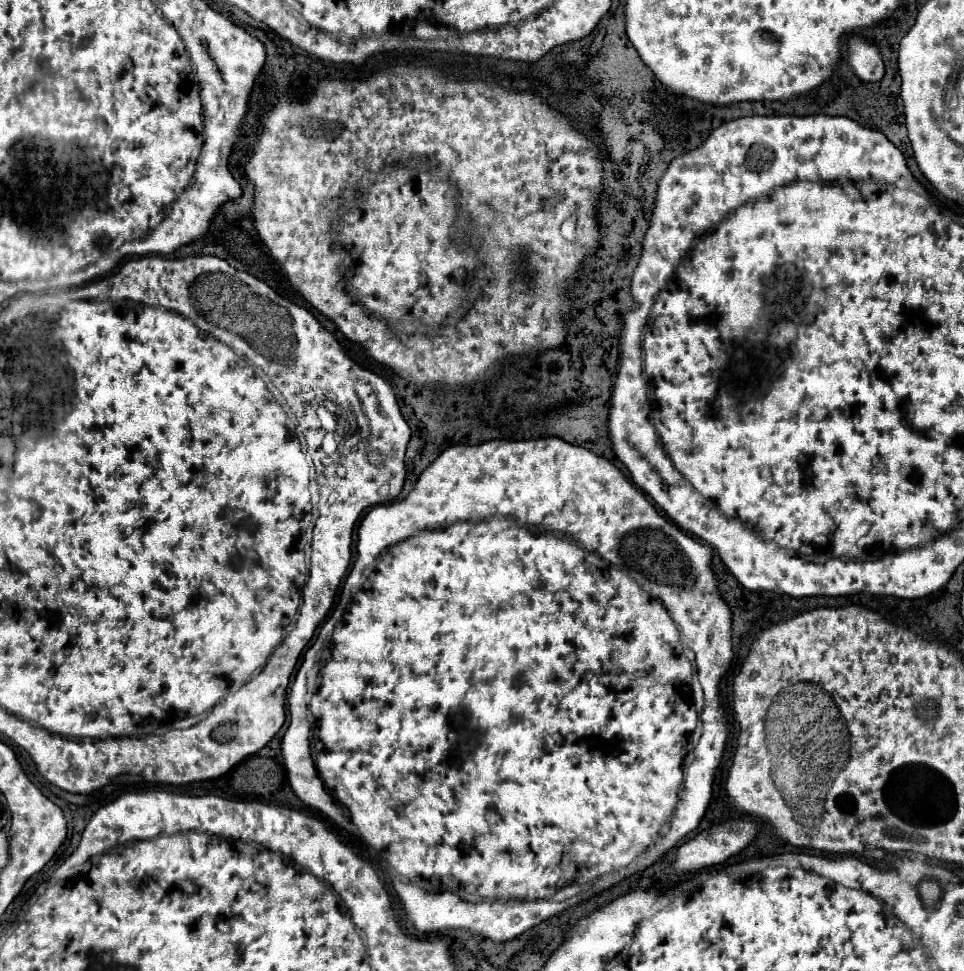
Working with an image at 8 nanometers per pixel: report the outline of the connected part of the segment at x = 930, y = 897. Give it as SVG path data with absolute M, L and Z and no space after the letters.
M922 880L920 882L920 896L926 906L932 906L940 898L940 884L936 880Z

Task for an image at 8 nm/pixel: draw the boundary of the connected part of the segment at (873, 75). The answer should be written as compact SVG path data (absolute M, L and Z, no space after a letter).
M858 36L848 40L850 52L848 52L848 62L852 70L856 72L858 78L864 82L878 82L884 76L884 62L878 52L878 48Z

